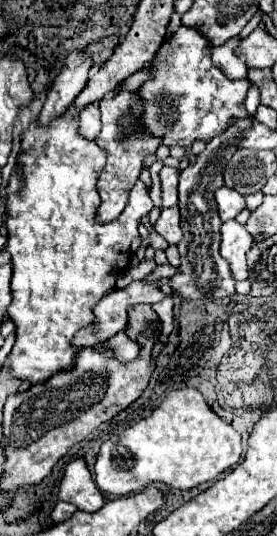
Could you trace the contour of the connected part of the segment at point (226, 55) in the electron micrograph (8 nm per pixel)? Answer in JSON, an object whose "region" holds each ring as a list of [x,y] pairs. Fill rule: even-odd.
{"region":[[[235,36],[235,38],[229,38],[223,46],[213,46],[213,48],[211,48],[213,64],[215,64],[227,78],[233,78],[233,80],[247,76],[245,58],[241,58],[241,56],[235,54],[235,48],[237,48],[239,42],[241,42],[241,38]]]}

